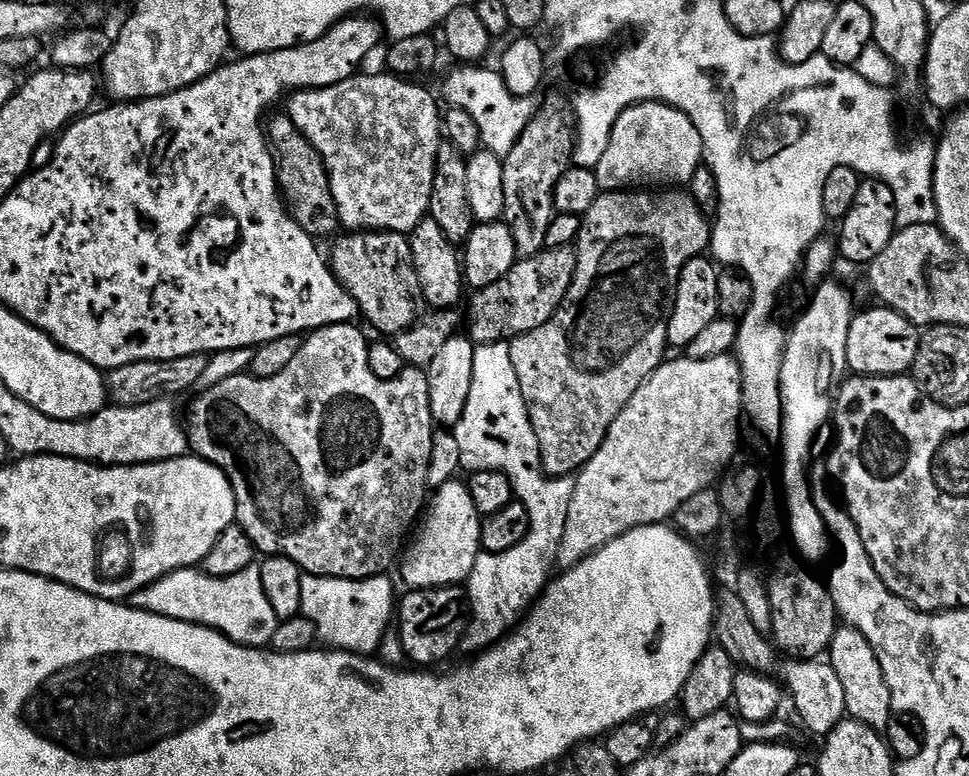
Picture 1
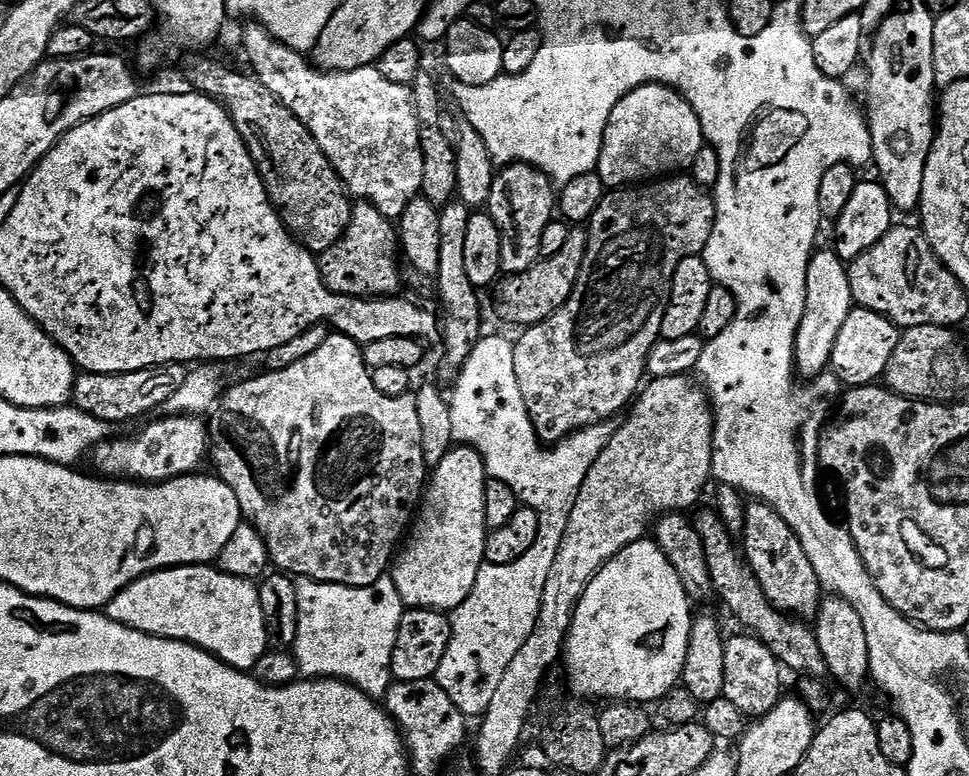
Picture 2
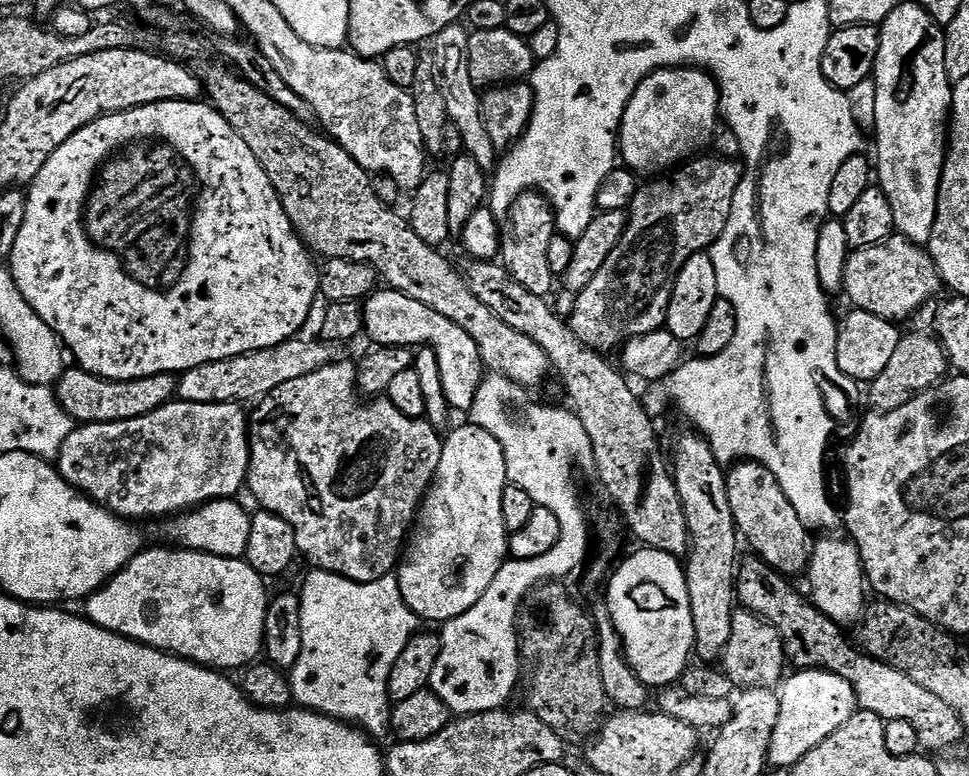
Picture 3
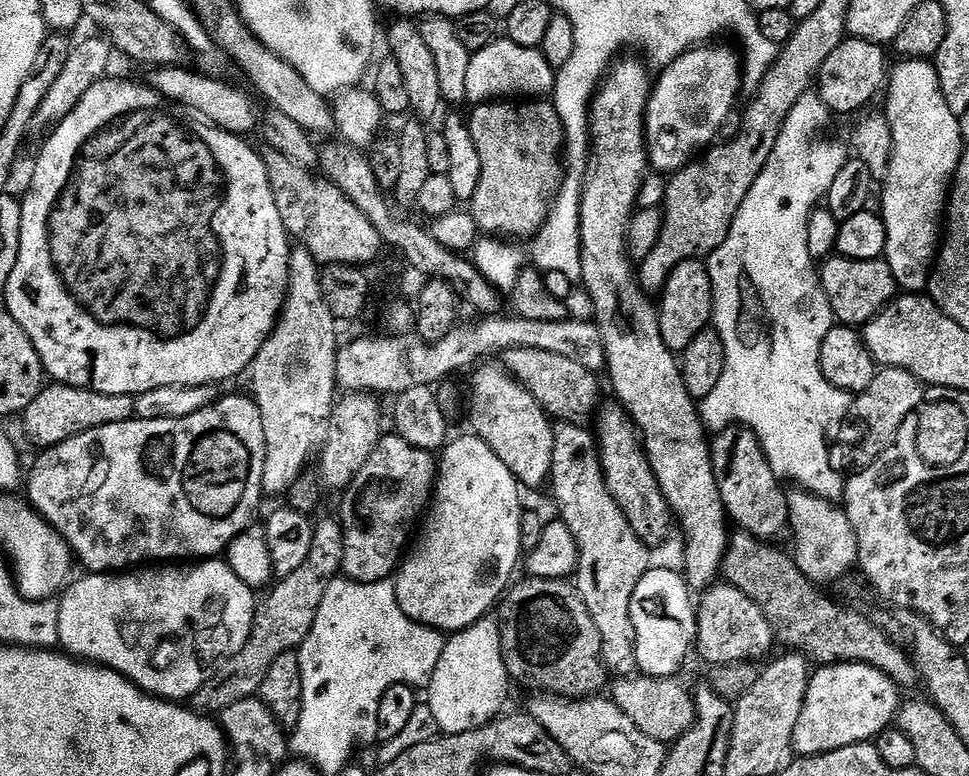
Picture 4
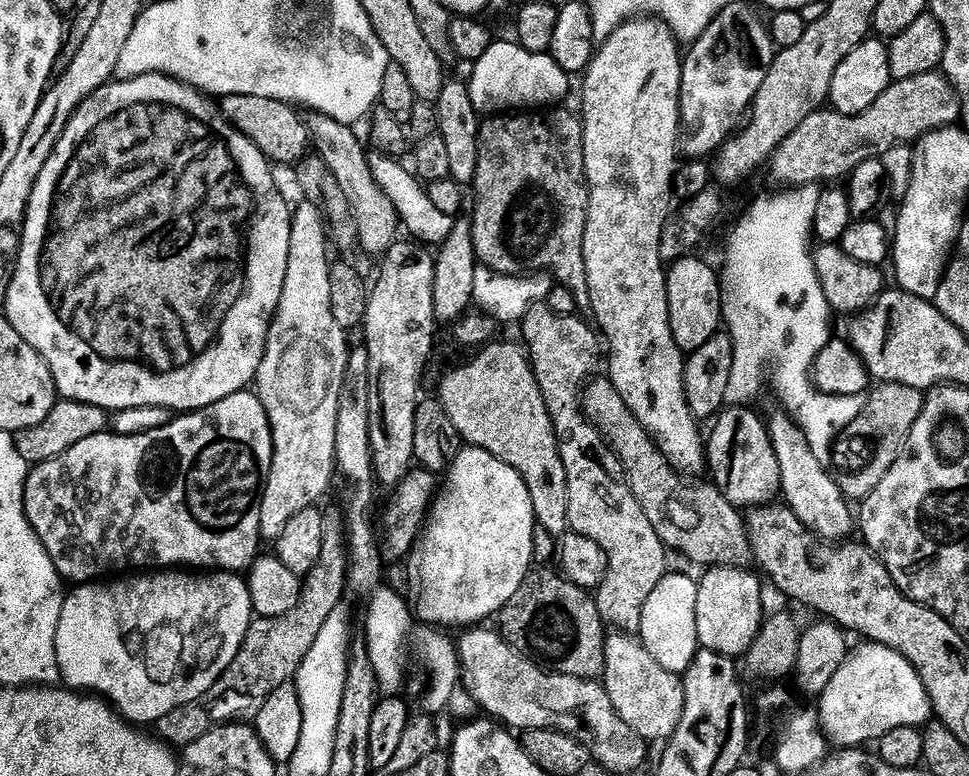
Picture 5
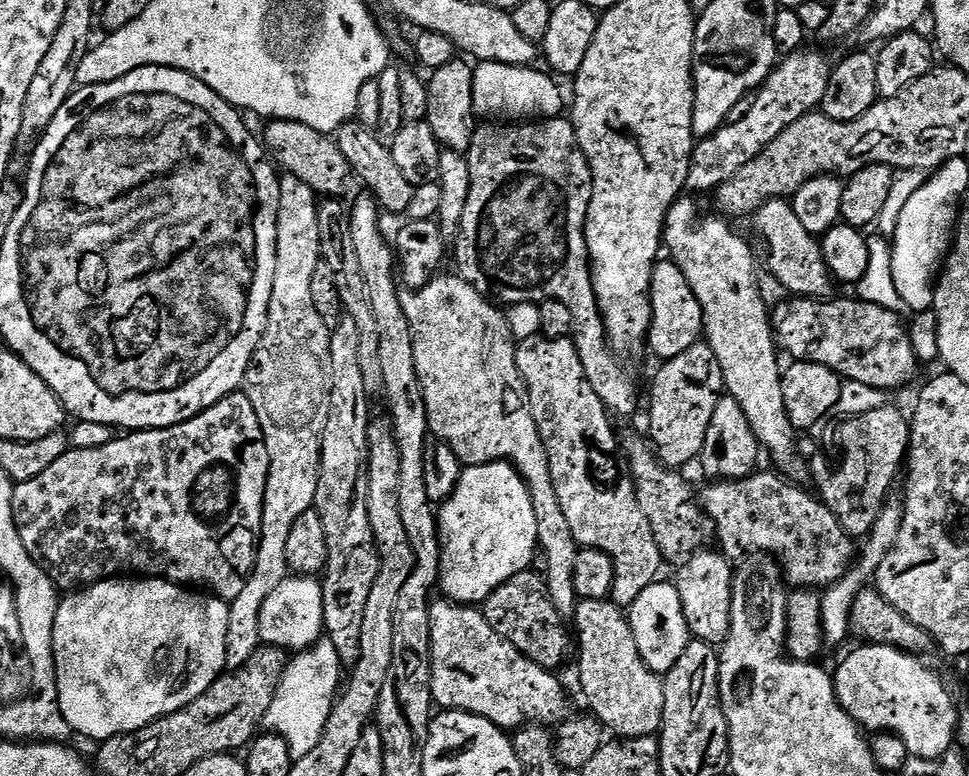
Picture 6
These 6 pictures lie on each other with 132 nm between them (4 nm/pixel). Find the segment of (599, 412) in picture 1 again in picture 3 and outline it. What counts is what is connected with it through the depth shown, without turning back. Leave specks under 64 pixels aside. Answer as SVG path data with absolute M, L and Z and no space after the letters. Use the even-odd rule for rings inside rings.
M693 159L679 170L671 173L672 180L656 178L637 191L632 200L630 215L626 220L624 236L620 240L619 251L628 252L625 256L617 255L604 264L598 274L585 289L575 297L576 305L572 308L570 327L572 333L585 346L600 354L609 354L623 349L628 340L644 337L665 327L668 319L668 307L674 290L674 282L690 258L707 253L717 238L726 230L734 194L742 179L739 163L727 164L720 160Z

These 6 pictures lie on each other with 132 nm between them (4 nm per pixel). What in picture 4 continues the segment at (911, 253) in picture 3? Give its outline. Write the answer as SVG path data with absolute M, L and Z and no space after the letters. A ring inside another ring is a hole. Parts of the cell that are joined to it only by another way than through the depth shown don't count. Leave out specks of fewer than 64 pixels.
M836 254L819 269L820 284L832 303L832 315L841 325L863 326L895 301L898 285L887 259L848 260Z

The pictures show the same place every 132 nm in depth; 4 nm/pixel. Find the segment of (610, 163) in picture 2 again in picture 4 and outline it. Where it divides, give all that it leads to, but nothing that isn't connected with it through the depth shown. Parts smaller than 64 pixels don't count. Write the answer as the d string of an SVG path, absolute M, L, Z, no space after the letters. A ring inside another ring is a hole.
M712 42L707 46L697 46L691 48L689 52L683 52L679 58L676 59L671 66L663 69L655 77L652 96L648 100L648 113L644 116L644 130L648 134L648 162L649 165L657 173L660 174L675 174L681 168L685 168L687 164L692 163L693 159L699 157L717 139L716 135L720 132L720 127L728 120L728 115L732 112L732 107L736 104L736 99L740 96L740 84L742 88L742 56L739 51L736 52L732 48L727 48L726 45L720 44L721 42Z

